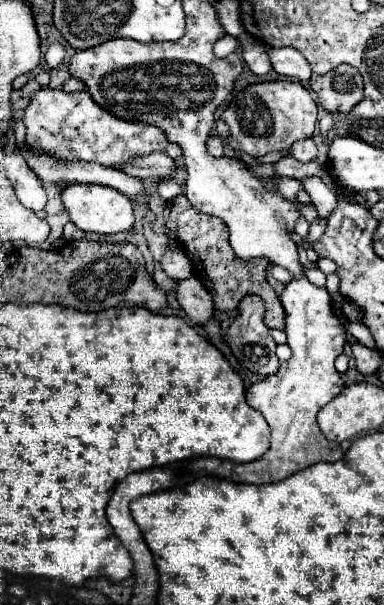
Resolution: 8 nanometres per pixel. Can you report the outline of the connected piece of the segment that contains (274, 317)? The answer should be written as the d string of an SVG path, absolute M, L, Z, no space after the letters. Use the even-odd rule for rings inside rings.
M178 195L172 203L172 209L168 213L168 223L166 223L168 233L176 233L188 253L188 257L194 261L194 267L198 267L200 277L204 279L206 289L214 297L214 307L218 311L232 311L238 307L242 297L246 293L254 293L264 297L266 301L266 325L270 329L286 329L286 313L282 309L282 303L278 295L274 293L272 285L266 281L266 271L262 271L262 265L268 265L266 259L250 259L244 261L236 257L236 253L230 249L228 235L226 235L226 225L218 221L216 217L198 213L192 209L190 201L184 195Z

